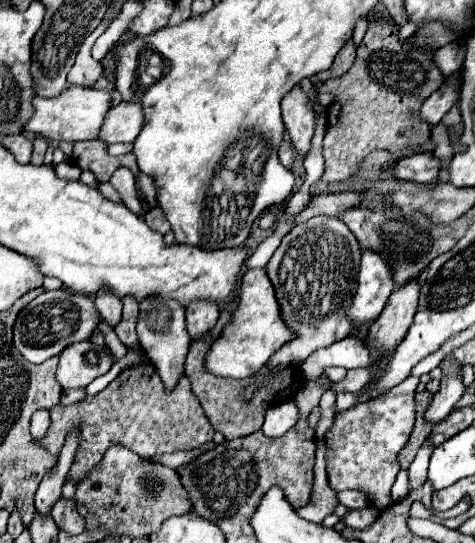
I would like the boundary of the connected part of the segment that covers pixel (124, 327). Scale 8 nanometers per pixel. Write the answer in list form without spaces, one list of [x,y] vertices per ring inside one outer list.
[[[126,296],[124,300],[124,310],[122,310],[122,320],[114,328],[118,338],[126,346],[136,346],[138,348],[138,338],[136,338],[136,316],[138,316],[138,300],[134,296]]]

